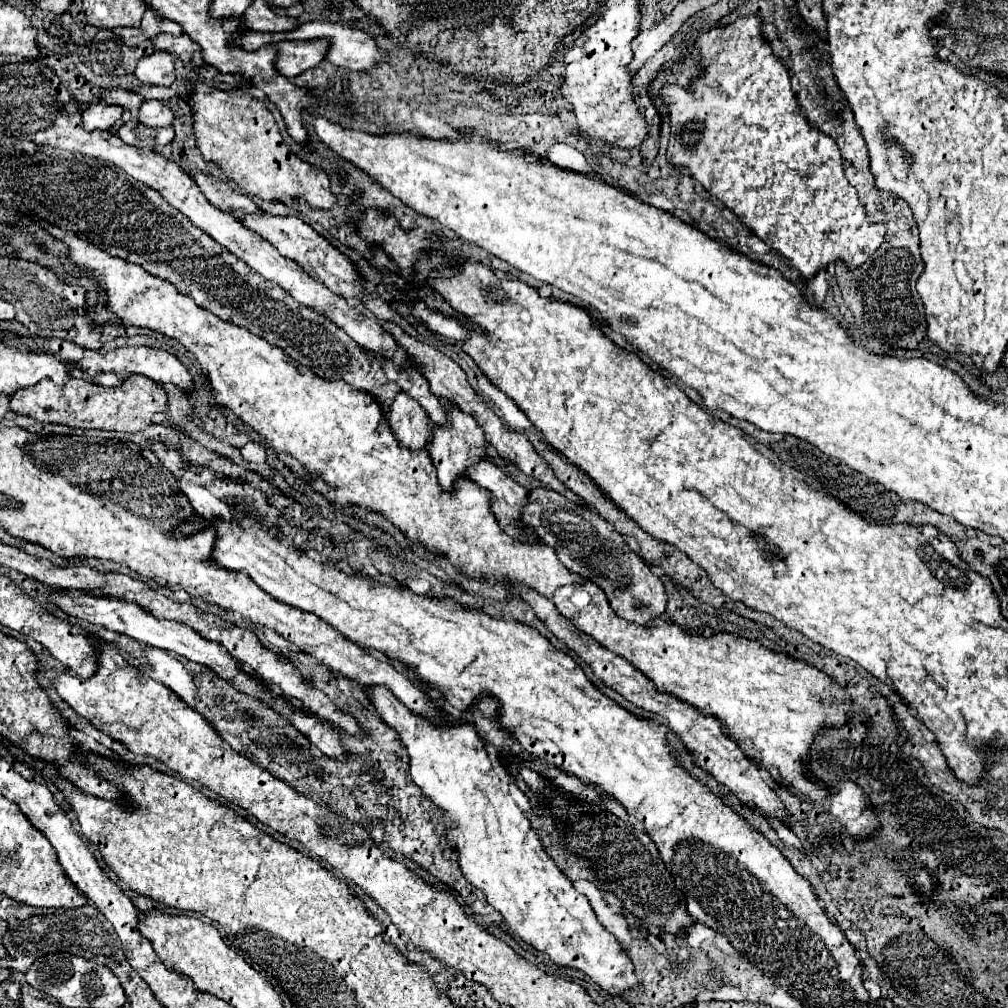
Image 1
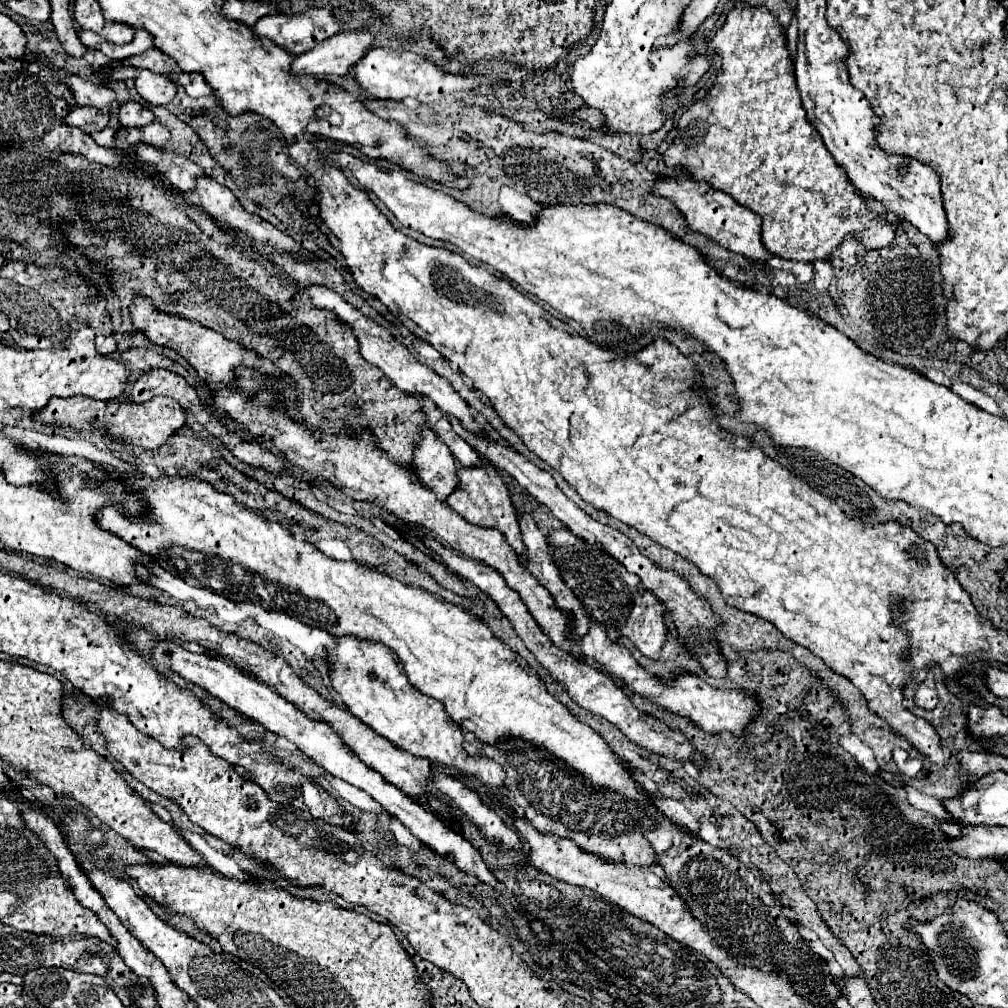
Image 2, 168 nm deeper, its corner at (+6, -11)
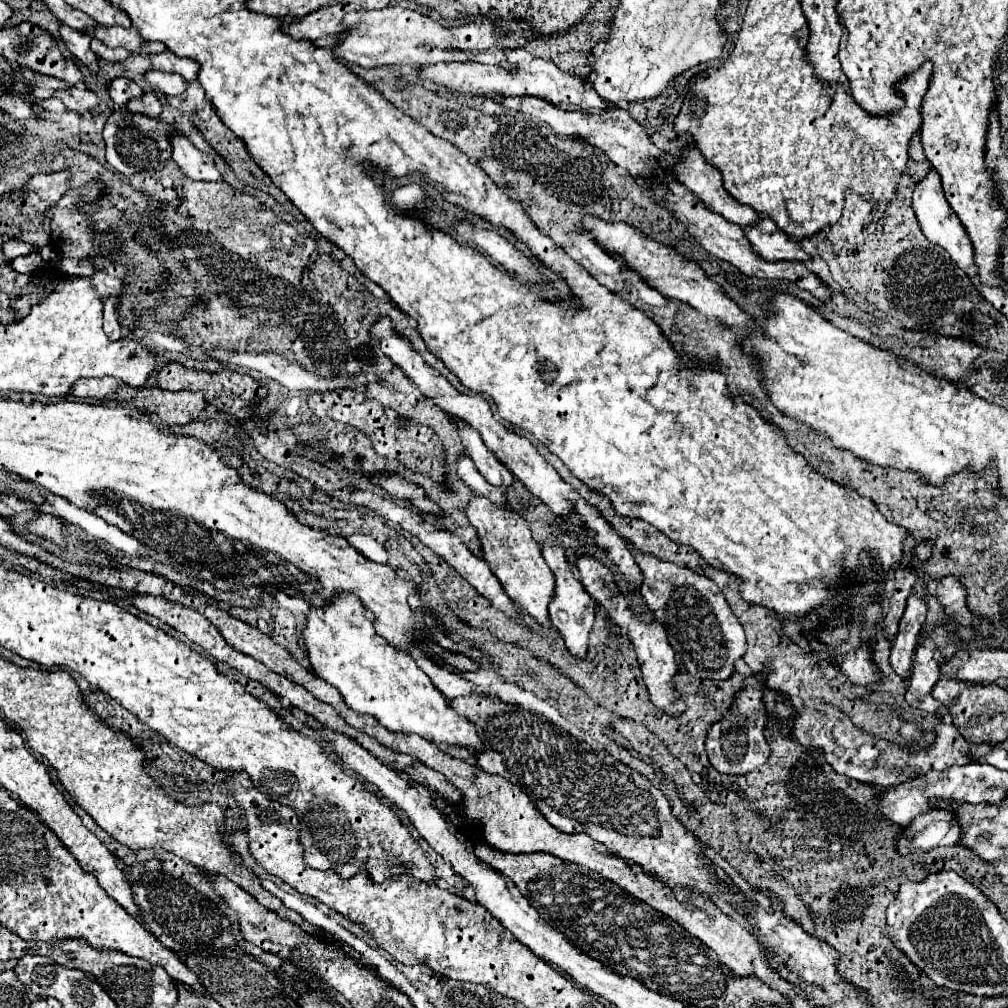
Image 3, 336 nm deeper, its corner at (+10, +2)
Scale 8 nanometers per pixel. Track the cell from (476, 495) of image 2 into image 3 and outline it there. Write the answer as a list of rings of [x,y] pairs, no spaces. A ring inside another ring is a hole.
[[[475,495],[467,503],[465,515],[471,521],[471,525],[477,529],[481,549],[483,549],[483,559],[487,561],[491,571],[501,581],[505,593],[523,611],[527,611],[539,625],[545,625],[545,627],[551,625],[547,605],[553,597],[555,579],[553,579],[549,565],[545,563],[545,559],[541,555],[541,545],[537,541],[533,541],[533,537],[531,537],[527,521],[521,515],[517,515],[517,511],[513,511],[509,507],[497,507],[481,495]]]

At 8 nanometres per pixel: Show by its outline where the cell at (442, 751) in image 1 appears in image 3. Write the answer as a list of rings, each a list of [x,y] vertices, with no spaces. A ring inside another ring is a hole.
[[[337,593],[327,607],[311,607],[303,635],[313,671],[333,685],[353,711],[373,715],[393,733],[421,735],[435,745],[461,745],[481,753],[483,743],[475,727],[447,705],[443,693],[409,655],[397,653],[375,633],[373,613],[355,595]]]

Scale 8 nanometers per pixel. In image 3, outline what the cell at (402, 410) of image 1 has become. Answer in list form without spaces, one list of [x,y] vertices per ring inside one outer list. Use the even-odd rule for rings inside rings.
[[[459,455],[457,477],[459,477],[467,487],[471,487],[475,493],[479,493],[479,495],[483,495],[483,497],[487,497],[487,499],[493,499],[493,501],[497,501],[499,505],[507,503],[507,497],[505,497],[503,489],[501,489],[501,487],[493,487],[491,483],[487,483],[487,481],[479,475],[477,467],[471,463],[471,459],[469,459],[467,455]]]

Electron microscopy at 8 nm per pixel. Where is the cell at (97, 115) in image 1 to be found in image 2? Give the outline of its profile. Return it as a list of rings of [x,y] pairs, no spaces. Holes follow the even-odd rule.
[[[79,106],[79,108],[71,110],[65,120],[69,120],[69,124],[73,124],[89,134],[95,130],[103,130],[109,122],[109,114],[105,110],[99,110],[93,106]]]

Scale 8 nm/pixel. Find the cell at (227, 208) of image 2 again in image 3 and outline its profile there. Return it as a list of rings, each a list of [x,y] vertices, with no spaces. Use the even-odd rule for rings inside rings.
[[[173,133],[173,161],[195,181],[223,181],[221,173],[215,169],[213,159],[201,153],[189,143],[181,133]]]

